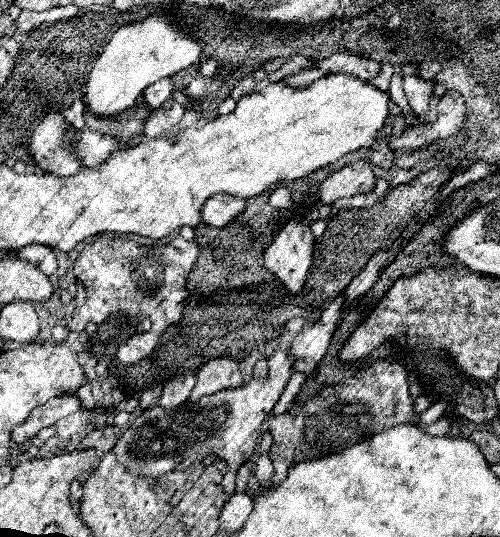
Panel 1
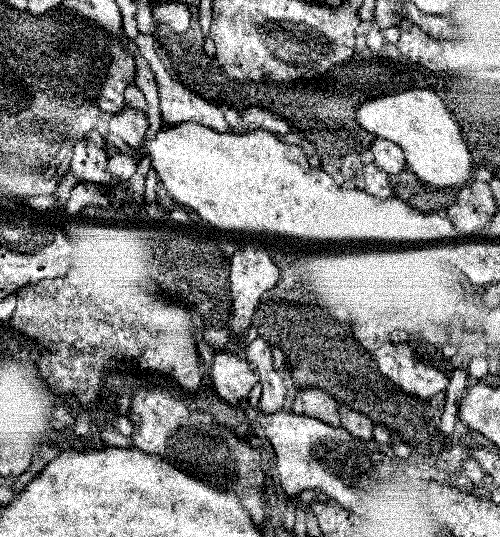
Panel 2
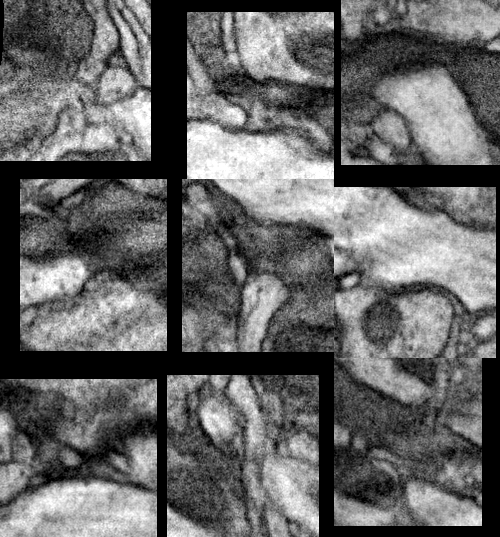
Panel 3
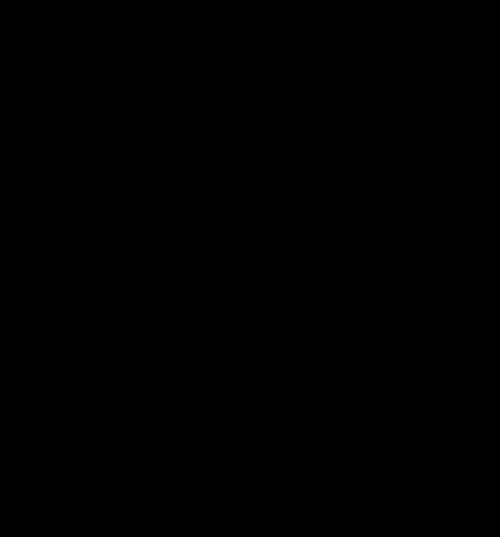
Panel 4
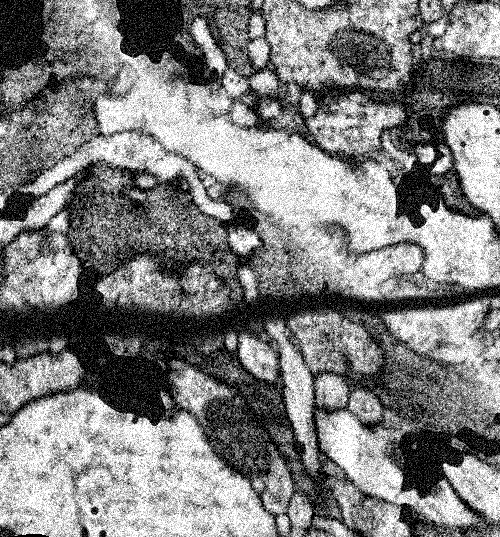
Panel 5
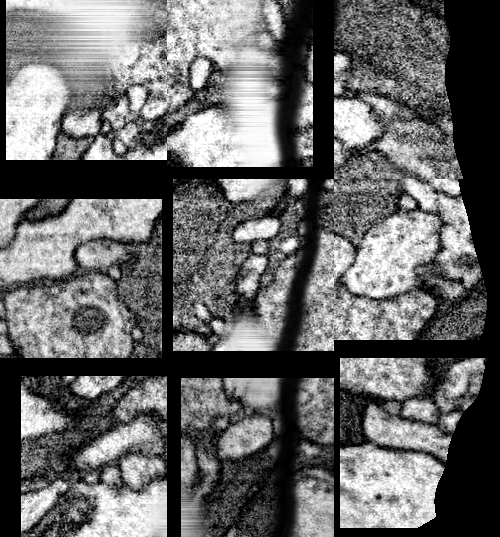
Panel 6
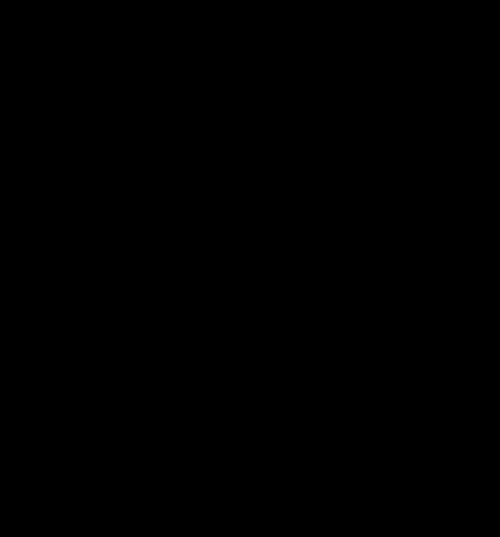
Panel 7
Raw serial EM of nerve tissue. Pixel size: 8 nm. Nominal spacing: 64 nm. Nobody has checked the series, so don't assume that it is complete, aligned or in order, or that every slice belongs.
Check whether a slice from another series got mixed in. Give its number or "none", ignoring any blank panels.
none

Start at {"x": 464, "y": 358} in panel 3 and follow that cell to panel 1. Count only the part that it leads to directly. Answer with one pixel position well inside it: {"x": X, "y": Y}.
{"x": 11, "y": 280}

